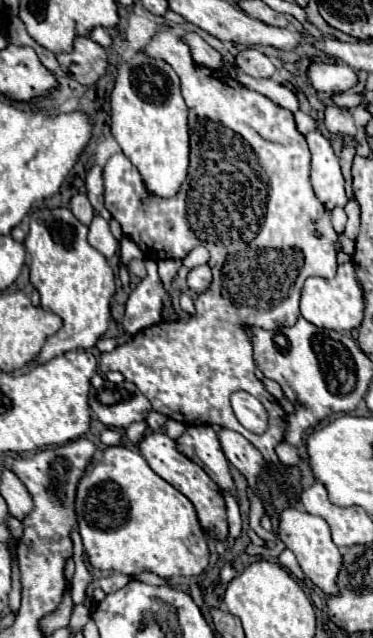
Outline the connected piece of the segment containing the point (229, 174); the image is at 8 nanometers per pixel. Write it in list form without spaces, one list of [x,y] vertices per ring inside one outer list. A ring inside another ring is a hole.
[[[160,31],[150,43],[148,47],[144,47],[144,51],[150,55],[150,57],[156,57],[156,59],[164,59],[168,61],[174,71],[178,73],[180,81],[182,81],[182,97],[190,109],[188,113],[188,125],[190,125],[190,167],[188,167],[188,179],[182,183],[180,191],[170,197],[170,199],[158,199],[158,197],[152,197],[144,191],[144,183],[139,171],[122,155],[122,153],[116,153],[108,159],[106,167],[104,167],[104,205],[106,209],[112,213],[112,217],[122,225],[122,231],[128,239],[132,239],[146,257],[150,259],[162,260],[162,259],[184,259],[186,253],[192,251],[192,247],[198,247],[198,245],[204,245],[208,251],[210,251],[210,269],[212,269],[212,283],[208,287],[208,291],[202,291],[198,293],[198,297],[194,299],[194,305],[196,305],[196,313],[190,315],[188,321],[172,321],[172,323],[158,323],[158,325],[152,325],[144,331],[140,331],[138,335],[134,335],[134,339],[128,343],[128,345],[120,345],[116,347],[112,353],[102,353],[102,359],[100,359],[100,369],[102,373],[108,373],[108,371],[120,371],[126,381],[134,383],[152,403],[152,409],[158,411],[158,413],[164,413],[184,425],[220,425],[220,427],[226,427],[226,429],[232,429],[236,431],[236,419],[242,423],[242,425],[253,433],[258,435],[244,435],[264,457],[266,465],[268,465],[268,473],[272,477],[278,477],[280,479],[280,491],[288,495],[288,503],[290,505],[296,505],[298,503],[298,483],[302,481],[302,475],[300,475],[300,469],[298,467],[290,467],[290,465],[282,465],[278,455],[276,455],[276,445],[284,441],[284,429],[286,429],[286,413],[282,411],[282,407],[278,405],[278,401],[264,389],[262,381],[254,375],[256,367],[254,367],[253,360],[253,346],[246,335],[246,329],[248,327],[262,327],[262,329],[278,329],[278,327],[292,327],[300,315],[300,309],[298,309],[298,301],[300,301],[300,289],[302,289],[302,283],[312,277],[312,275],[318,275],[318,277],[324,277],[324,279],[332,279],[334,277],[334,271],[336,271],[336,251],[334,251],[334,241],[336,241],[336,233],[332,229],[332,223],[330,223],[330,217],[328,217],[328,211],[324,209],[324,205],[316,199],[312,187],[310,187],[310,151],[308,151],[308,143],[304,139],[304,135],[296,129],[296,121],[294,121],[294,115],[288,111],[288,109],[282,109],[278,105],[274,105],[270,99],[266,99],[264,95],[256,93],[256,91],[250,91],[250,89],[244,89],[242,85],[238,85],[234,79],[230,79],[230,75],[226,75],[224,71],[214,71],[214,69],[208,69],[208,67],[194,67],[192,63],[192,57],[190,57],[190,49],[188,45],[184,45],[176,35],[168,33],[168,31]],[[314,229],[320,229],[322,233],[322,239],[318,239],[314,235]]]

